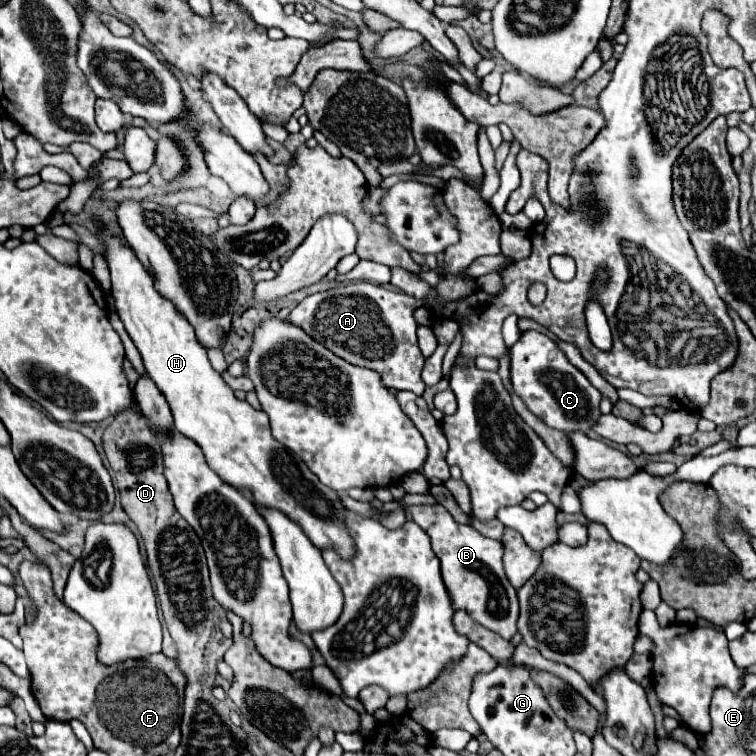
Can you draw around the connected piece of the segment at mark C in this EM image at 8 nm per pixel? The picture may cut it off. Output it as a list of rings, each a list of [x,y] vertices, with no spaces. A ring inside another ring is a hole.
[[[525,331],[519,341],[509,349],[511,363],[511,389],[527,409],[543,419],[545,425],[563,433],[589,433],[601,417],[601,393],[589,383],[589,379],[569,363],[565,353],[539,331]]]

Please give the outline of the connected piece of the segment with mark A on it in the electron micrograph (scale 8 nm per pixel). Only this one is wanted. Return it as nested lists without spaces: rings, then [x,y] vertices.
[[[359,281],[305,297],[289,313],[287,321],[301,327],[309,337],[347,363],[377,371],[385,387],[397,391],[407,389],[415,395],[423,395],[425,383],[421,379],[421,367],[425,357],[419,345],[415,345],[417,323],[413,319],[413,309],[421,305],[421,301],[401,291],[389,291],[379,285]]]

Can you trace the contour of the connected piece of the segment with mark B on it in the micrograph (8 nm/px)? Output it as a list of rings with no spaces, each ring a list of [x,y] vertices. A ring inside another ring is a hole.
[[[411,505],[405,511],[431,537],[431,547],[441,561],[443,581],[453,599],[453,607],[469,611],[477,623],[510,640],[517,629],[519,601],[515,587],[503,571],[503,543],[481,535],[471,525],[457,523],[443,505]]]

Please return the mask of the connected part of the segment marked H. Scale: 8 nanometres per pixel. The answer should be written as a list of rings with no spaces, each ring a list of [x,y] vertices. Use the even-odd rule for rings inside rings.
[[[105,235],[103,245],[111,271],[111,293],[115,297],[117,315],[139,349],[147,373],[167,397],[175,429],[201,445],[207,465],[223,481],[237,489],[251,491],[257,505],[285,513],[301,525],[303,533],[321,551],[333,549],[341,559],[353,559],[357,547],[345,525],[347,507],[339,493],[325,487],[297,453],[273,439],[269,415],[265,415],[265,411],[257,411],[247,401],[233,395],[233,389],[211,367],[207,351],[197,343],[187,319],[173,309],[173,303],[165,301],[165,297],[155,291],[153,277],[143,269],[139,259],[135,259],[133,249],[109,235]]]

